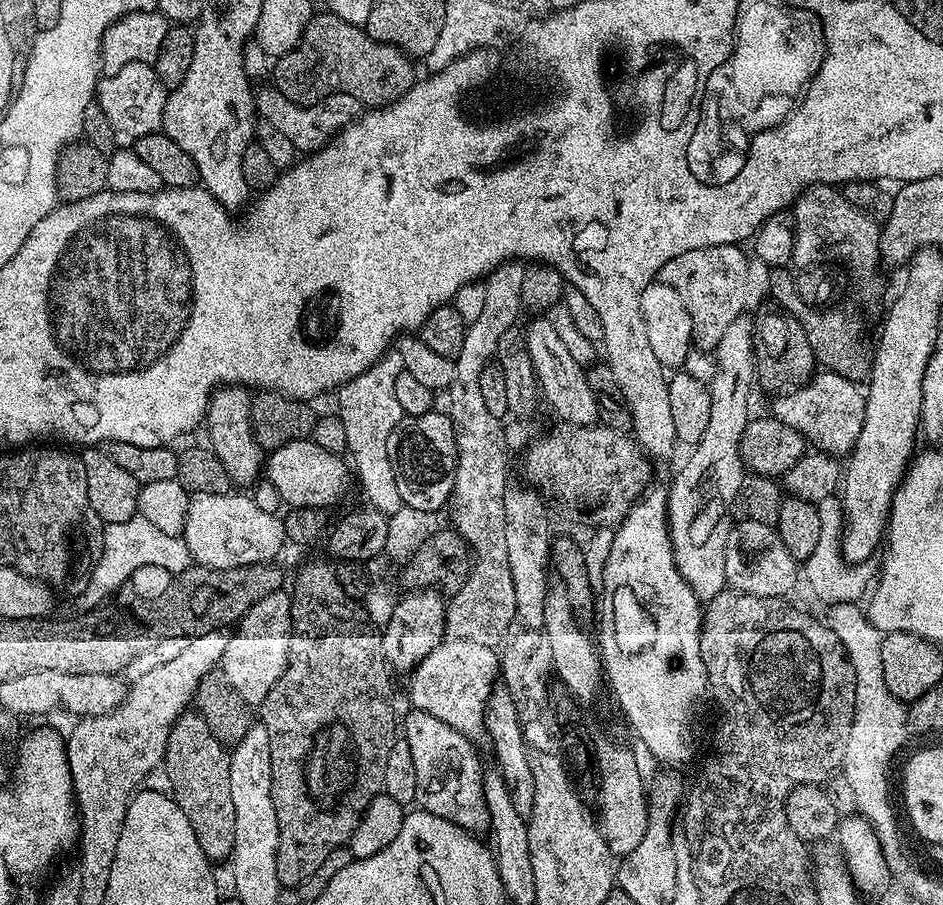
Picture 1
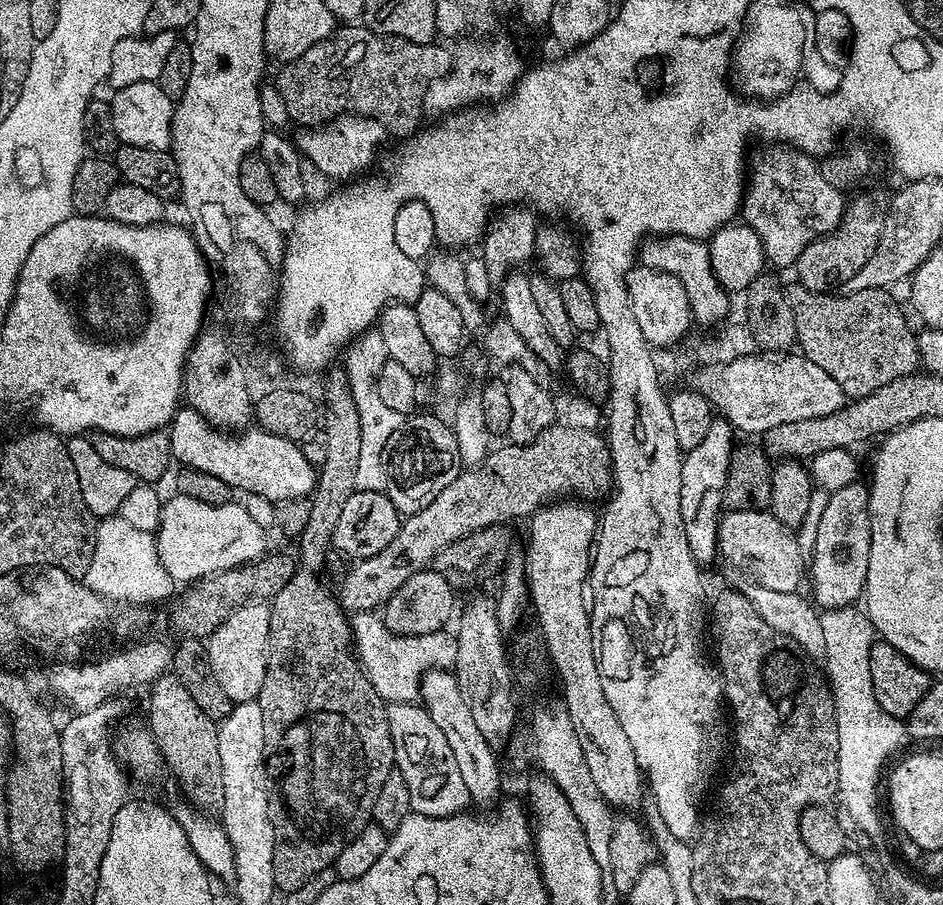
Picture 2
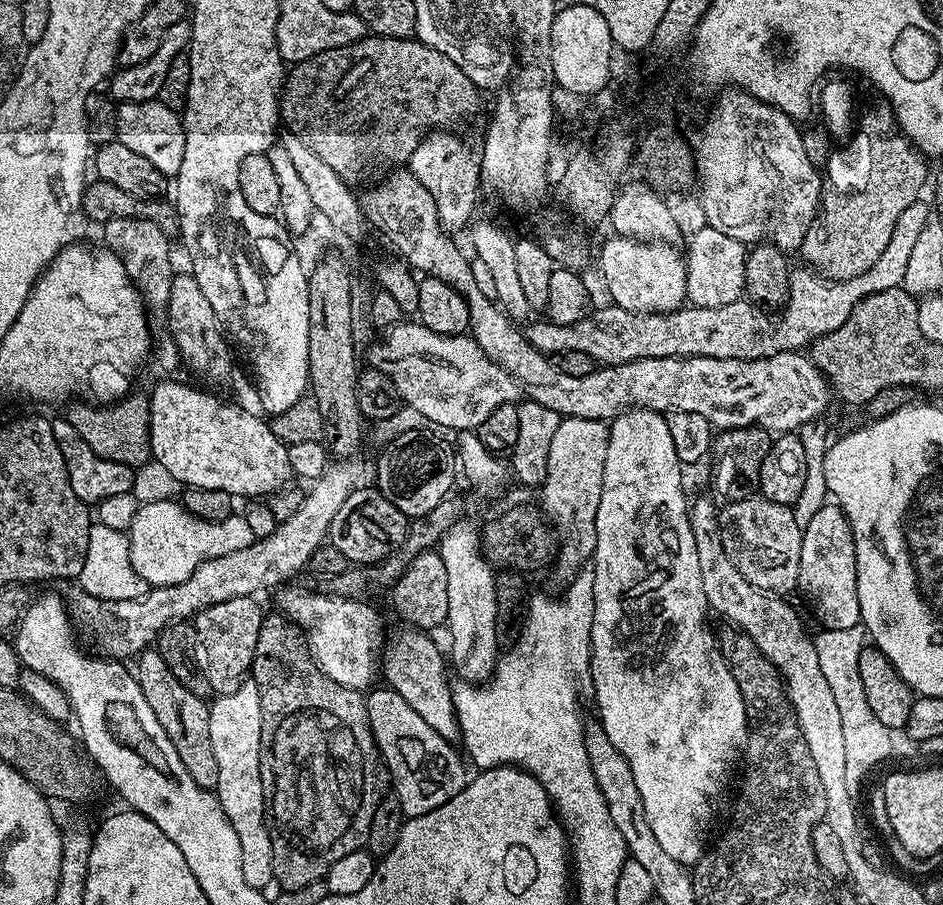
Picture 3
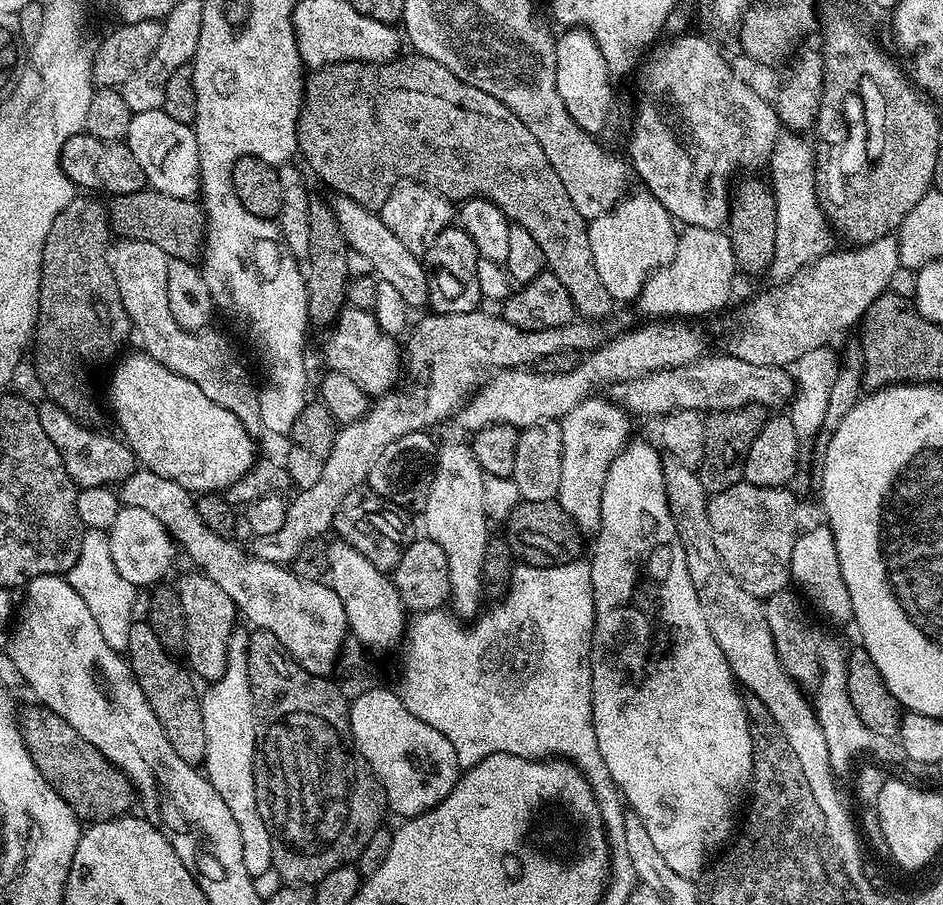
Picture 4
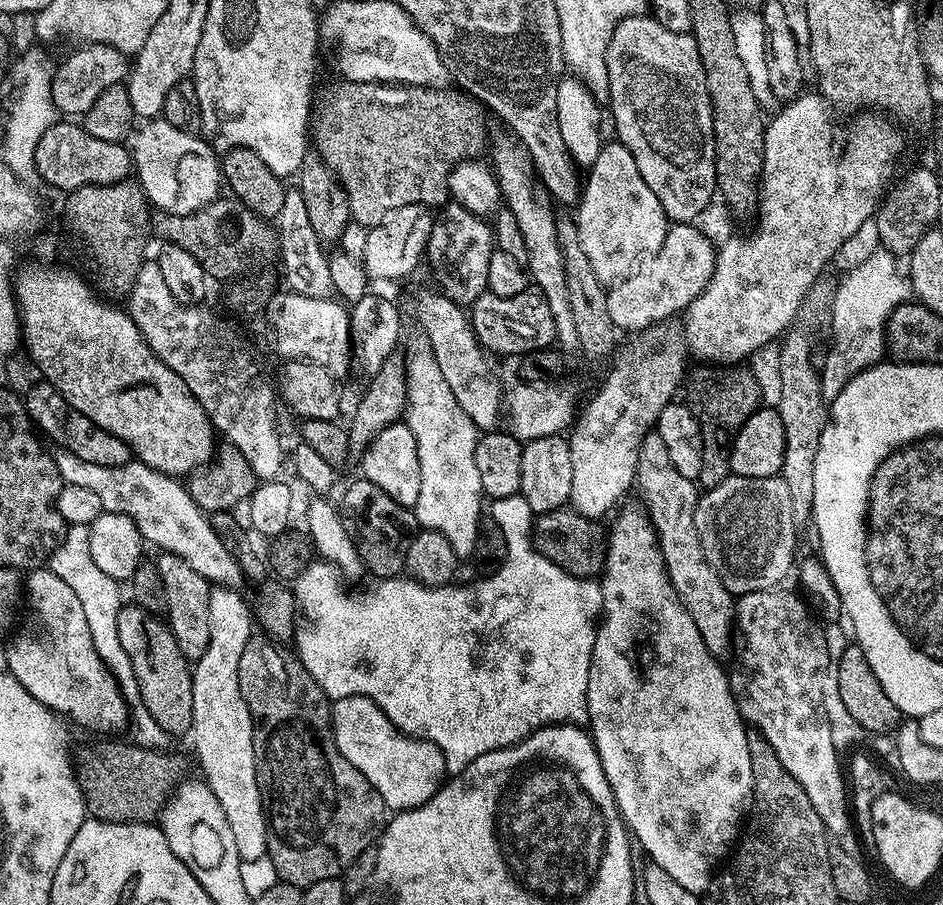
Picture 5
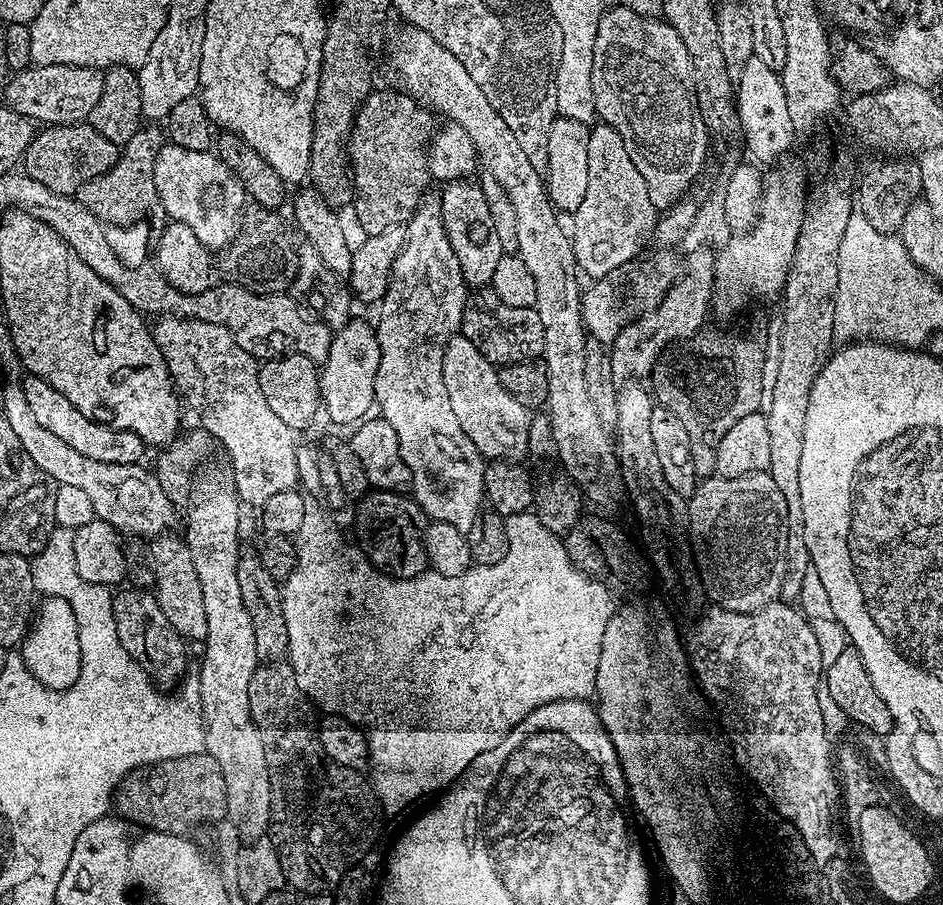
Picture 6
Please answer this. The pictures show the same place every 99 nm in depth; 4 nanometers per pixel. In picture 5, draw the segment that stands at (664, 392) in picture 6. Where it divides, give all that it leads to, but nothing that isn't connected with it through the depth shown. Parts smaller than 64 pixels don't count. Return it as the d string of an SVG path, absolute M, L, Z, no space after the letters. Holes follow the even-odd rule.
M696 366L700 368L691 369L690 376L692 380L692 393L686 397L686 403L692 409L692 413L698 418L700 429L702 430L702 470L700 471L699 483L705 489L713 488L718 482L722 482L731 473L730 450L732 449L732 440L738 434L738 430L754 414L757 408L761 407L760 384L752 377L752 372L748 366Z

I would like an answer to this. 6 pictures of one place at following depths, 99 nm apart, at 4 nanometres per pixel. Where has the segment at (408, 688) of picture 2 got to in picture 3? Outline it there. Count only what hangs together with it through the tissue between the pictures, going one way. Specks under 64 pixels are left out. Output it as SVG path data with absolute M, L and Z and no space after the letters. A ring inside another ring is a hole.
M284 586L279 589L276 604L281 613L302 633L303 643L308 654L316 665L338 686L346 686L357 690L368 690L373 687L372 679L378 676L378 654L380 648L380 616L368 604L363 604L363 599L353 598L347 594L336 596L323 592L303 592L300 588Z

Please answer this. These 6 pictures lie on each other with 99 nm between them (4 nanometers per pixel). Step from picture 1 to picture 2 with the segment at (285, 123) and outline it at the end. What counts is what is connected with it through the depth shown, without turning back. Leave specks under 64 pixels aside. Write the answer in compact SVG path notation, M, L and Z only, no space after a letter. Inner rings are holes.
M352 113L339 116L323 126L301 127L299 131L294 136L294 143L301 157L311 167L313 164L322 175L329 176L332 180L344 180L340 182L351 181L373 162L378 146L388 132L376 119Z

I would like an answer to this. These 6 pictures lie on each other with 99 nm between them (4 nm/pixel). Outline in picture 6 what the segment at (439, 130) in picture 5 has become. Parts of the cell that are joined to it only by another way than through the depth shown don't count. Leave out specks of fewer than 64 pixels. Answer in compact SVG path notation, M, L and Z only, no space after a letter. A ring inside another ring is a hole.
M374 90L356 112L356 121L348 139L348 158L352 169L354 205L367 235L378 234L386 226L407 222L420 207L420 195L430 181L427 147L434 128L431 115L433 113L427 107L400 90Z

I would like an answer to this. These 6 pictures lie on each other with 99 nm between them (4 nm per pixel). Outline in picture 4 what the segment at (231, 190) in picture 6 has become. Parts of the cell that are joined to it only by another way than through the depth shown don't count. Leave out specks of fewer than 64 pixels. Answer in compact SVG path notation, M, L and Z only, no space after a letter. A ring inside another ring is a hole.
M163 108L133 112L126 143L134 158L138 158L138 166L142 166L147 187L183 200L199 193L198 142L192 124L174 122Z

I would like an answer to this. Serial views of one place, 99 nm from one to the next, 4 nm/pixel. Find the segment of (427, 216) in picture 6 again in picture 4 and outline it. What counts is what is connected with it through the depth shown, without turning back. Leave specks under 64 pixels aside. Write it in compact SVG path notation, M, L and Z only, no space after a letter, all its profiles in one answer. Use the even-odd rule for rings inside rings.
M467 443L448 444L445 448L443 445L436 457L436 477L422 505L423 535L438 542L446 554L446 562L450 562L450 604L460 614L475 613L481 607L480 595L486 592L482 562L486 558L490 521L482 506L482 482L485 475Z

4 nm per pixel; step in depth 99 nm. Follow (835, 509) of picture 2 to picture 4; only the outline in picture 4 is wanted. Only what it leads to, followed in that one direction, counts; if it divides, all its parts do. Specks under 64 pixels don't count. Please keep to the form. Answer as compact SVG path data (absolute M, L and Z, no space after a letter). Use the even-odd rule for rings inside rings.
M820 522L817 528L808 528L805 532L803 529L797 535L794 550L790 554L790 570L791 583L797 584L795 587L813 609L816 607L832 624L853 623L850 590L846 590L846 582L842 578L842 566L838 566L838 548L834 546L834 534L827 523Z

